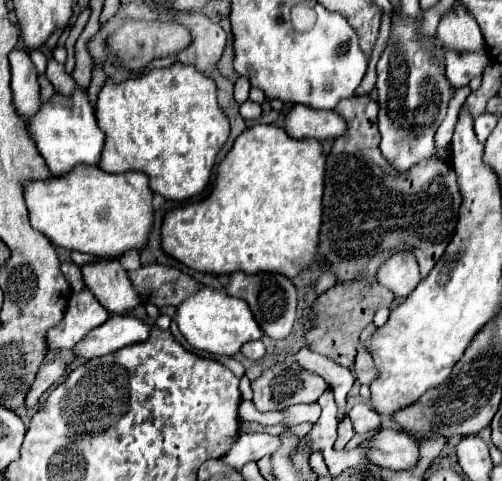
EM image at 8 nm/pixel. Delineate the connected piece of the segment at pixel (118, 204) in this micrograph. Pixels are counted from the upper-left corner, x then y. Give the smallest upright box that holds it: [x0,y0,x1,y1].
[25,167,153,257]

